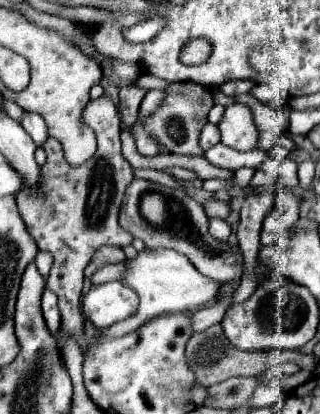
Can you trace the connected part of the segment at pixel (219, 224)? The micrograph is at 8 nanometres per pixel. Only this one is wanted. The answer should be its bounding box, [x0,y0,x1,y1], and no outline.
[209,218,231,240]

